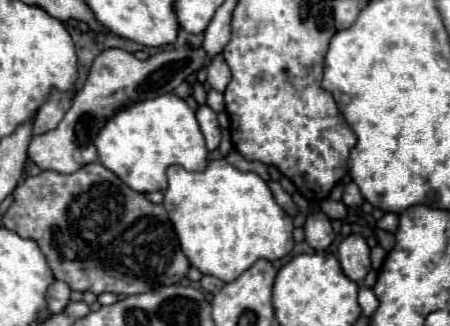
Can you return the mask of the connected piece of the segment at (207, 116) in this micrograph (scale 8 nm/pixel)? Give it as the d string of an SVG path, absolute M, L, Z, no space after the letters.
M202 105L196 111L196 119L198 119L200 131L202 131L204 139L206 139L208 151L218 149L218 145L220 145L220 125L216 121L216 113L208 105Z

